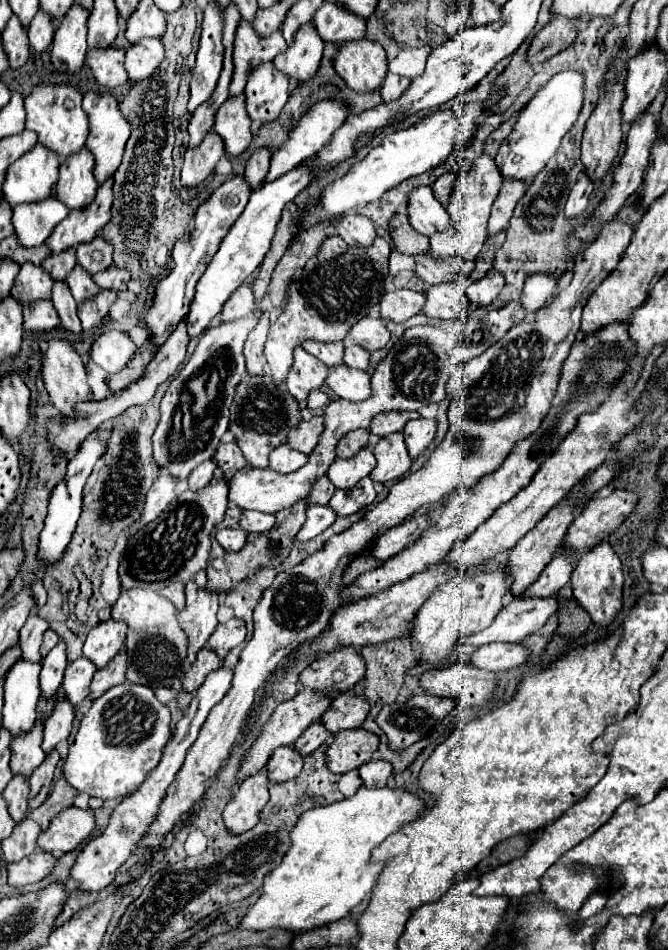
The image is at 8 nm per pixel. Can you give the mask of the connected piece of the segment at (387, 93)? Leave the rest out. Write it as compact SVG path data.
M388 73L388 77L384 79L384 85L380 89L380 95L382 95L384 103L392 103L392 101L400 99L404 95L404 89L408 89L408 85L410 85L410 79Z

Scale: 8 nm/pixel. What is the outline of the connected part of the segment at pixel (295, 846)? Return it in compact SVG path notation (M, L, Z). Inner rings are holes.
M360 787L354 797L306 811L290 833L292 847L282 863L264 877L260 899L240 919L236 929L310 931L344 919L356 905L370 899L380 873L380 863L370 863L370 853L388 835L418 817L424 803L398 789Z

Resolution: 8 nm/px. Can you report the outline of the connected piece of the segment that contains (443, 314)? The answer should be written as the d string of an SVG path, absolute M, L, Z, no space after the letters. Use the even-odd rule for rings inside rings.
M452 281L448 285L426 287L424 315L430 319L458 319L468 309L466 281Z

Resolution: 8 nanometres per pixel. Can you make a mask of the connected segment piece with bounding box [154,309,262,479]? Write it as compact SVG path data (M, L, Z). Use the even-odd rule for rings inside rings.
M256 309L248 317L220 323L204 333L190 361L182 367L182 371L172 379L160 411L162 419L154 433L154 457L160 467L168 467L168 471L186 479L190 471L206 459L212 459L220 437L226 433L230 425L230 405L236 395L236 387L242 381L246 371L244 361L244 341L248 333L258 325L262 317L262 309Z

